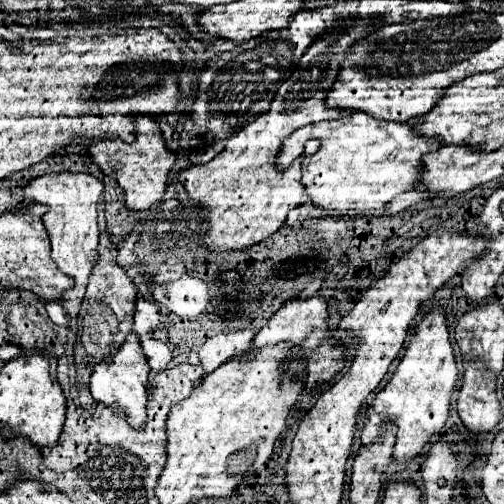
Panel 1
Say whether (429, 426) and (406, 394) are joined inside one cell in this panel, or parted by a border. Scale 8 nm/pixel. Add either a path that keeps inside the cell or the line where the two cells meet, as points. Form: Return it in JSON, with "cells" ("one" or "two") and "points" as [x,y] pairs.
{"cells":"one","points":[[417,410]]}

